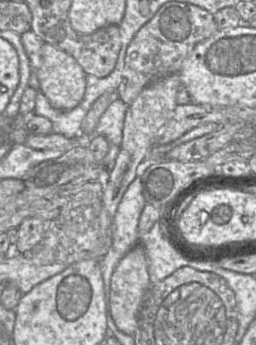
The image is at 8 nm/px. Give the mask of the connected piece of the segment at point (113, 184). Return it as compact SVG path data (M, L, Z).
M178 73L153 81L146 86L128 106L122 131L122 142L119 153L111 168L107 168L104 177L103 207L109 217L114 218L119 203L128 186L137 177L137 167L147 157L150 149L156 144L157 136L173 117L177 104L177 93L182 87Z

